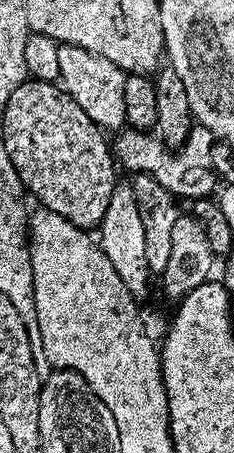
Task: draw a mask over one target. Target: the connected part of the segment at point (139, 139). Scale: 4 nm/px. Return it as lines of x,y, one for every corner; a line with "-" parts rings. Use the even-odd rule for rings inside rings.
192,124
185,143
177,150
170,150
154,132
141,129
124,128
113,141
113,156
120,166
128,169
128,174
144,173
153,175
165,191
177,199
207,199
216,192
217,178
213,165
213,147
217,138
209,127
-
120,136
120,137
119,137
-
212,192
212,193
211,193

